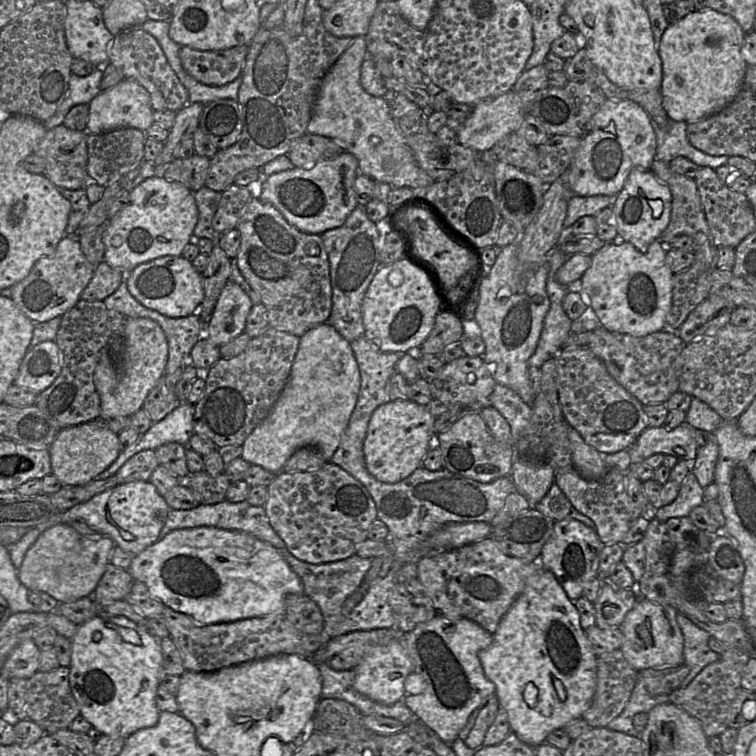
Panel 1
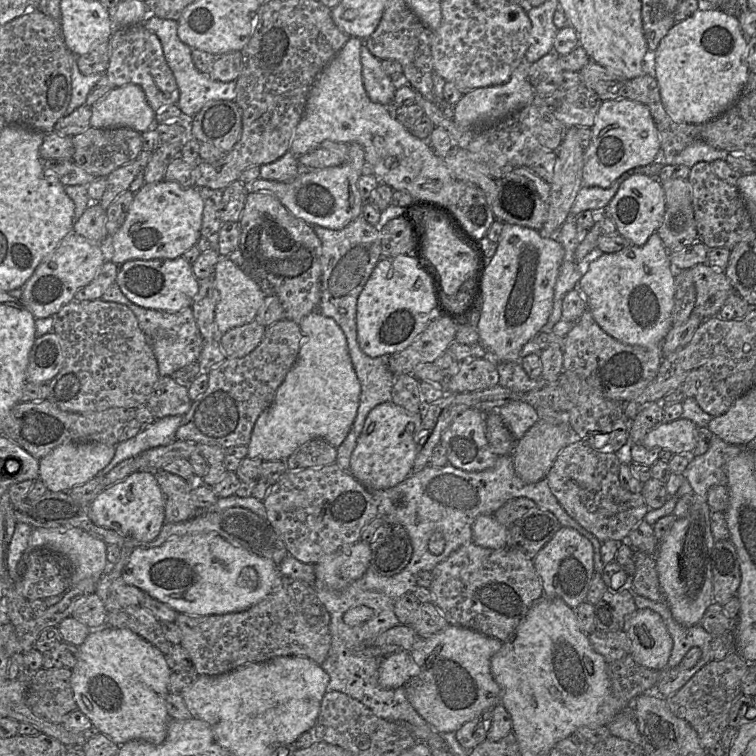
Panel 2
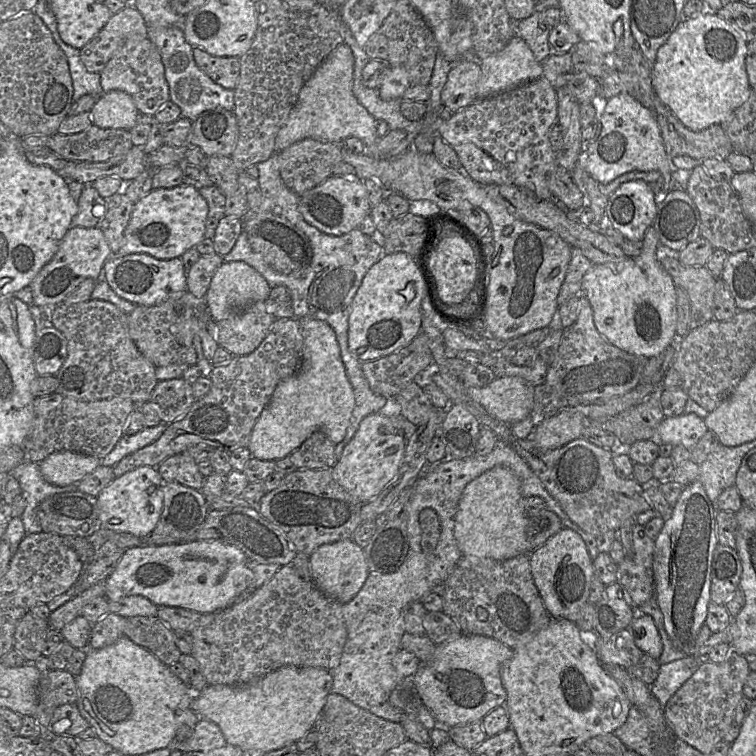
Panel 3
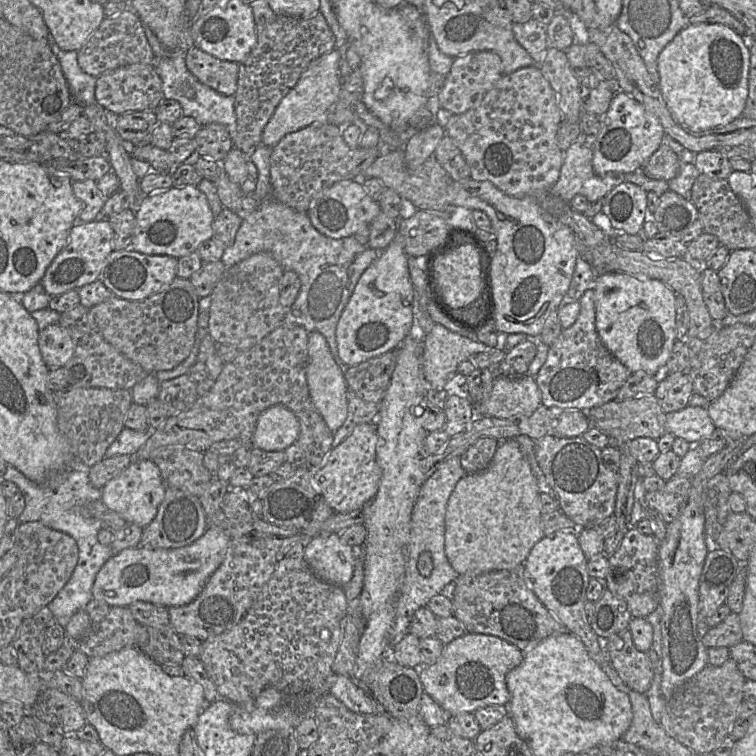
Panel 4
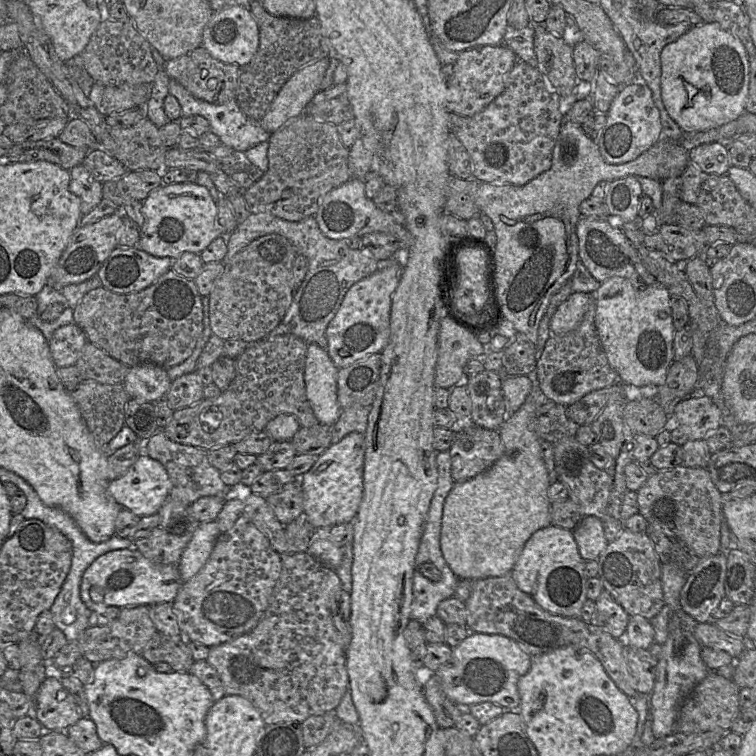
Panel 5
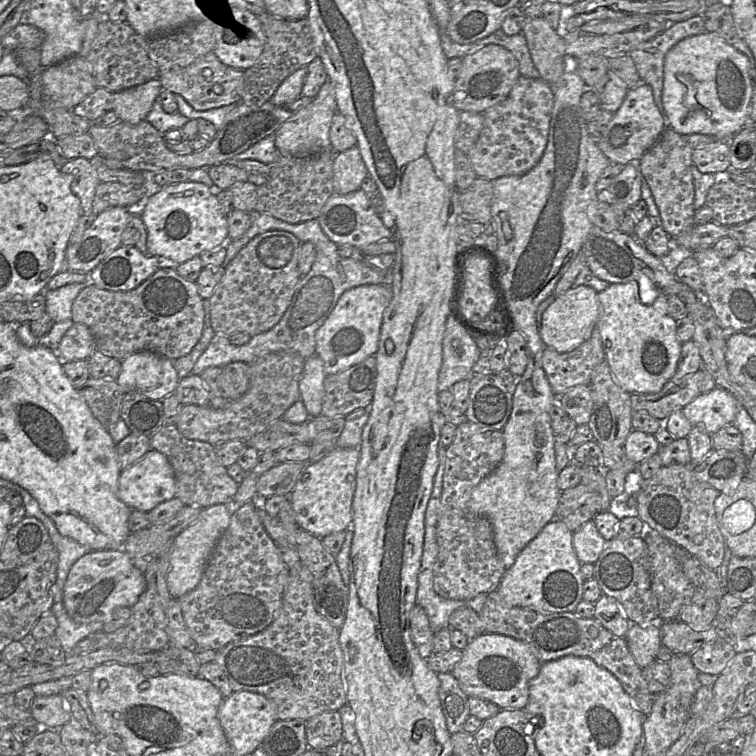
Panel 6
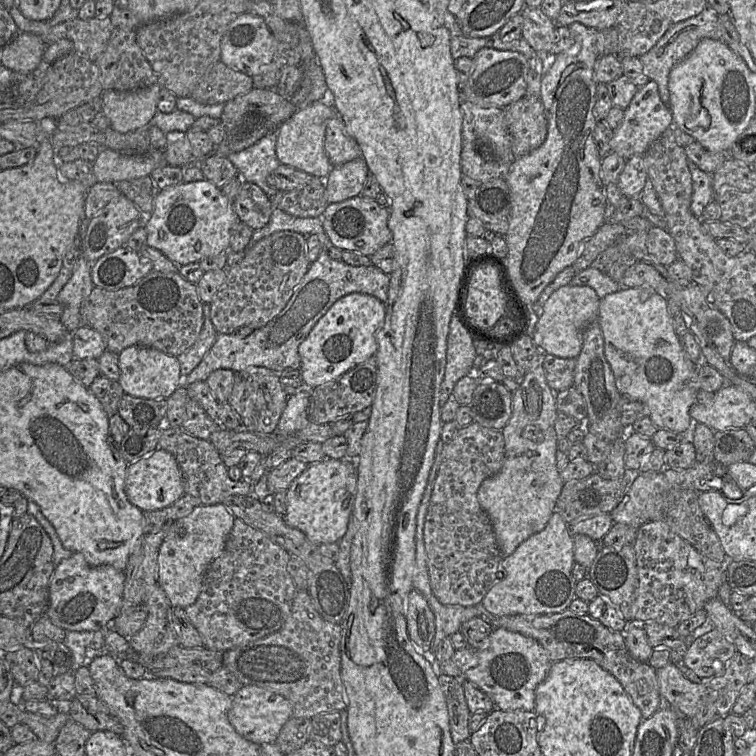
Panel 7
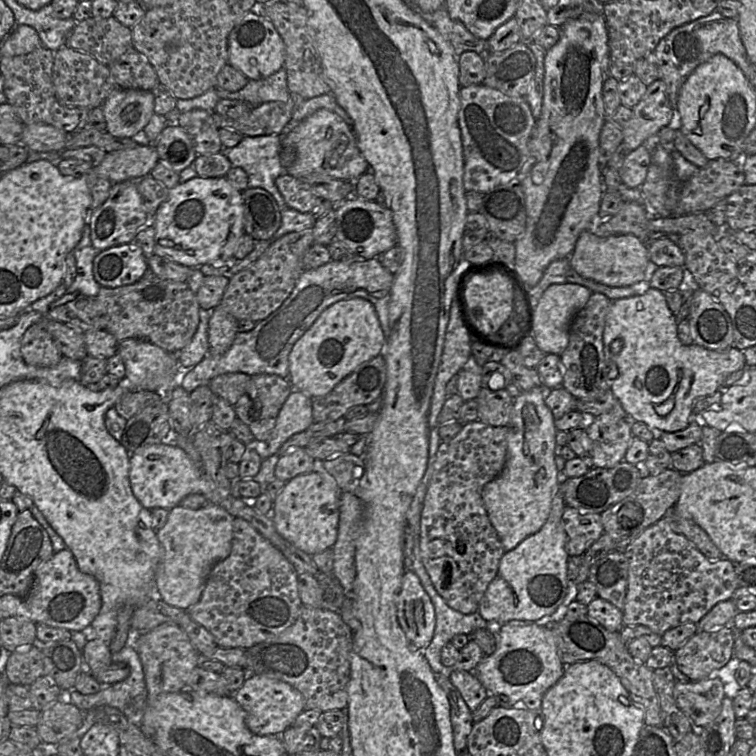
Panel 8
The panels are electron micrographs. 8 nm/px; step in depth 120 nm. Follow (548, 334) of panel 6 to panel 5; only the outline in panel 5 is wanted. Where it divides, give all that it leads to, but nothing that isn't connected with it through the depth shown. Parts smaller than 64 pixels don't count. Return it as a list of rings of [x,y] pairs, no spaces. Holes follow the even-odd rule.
[[[584,292],[572,293],[550,318],[551,334],[564,335],[574,330],[581,322],[588,308],[591,294]]]

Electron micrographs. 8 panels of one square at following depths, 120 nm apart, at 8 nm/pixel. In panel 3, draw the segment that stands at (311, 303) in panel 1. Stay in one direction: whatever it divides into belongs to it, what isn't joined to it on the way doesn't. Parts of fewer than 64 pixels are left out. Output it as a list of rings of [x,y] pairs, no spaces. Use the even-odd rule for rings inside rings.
[[[259,187],[247,191],[246,199],[248,209],[242,217],[242,229],[247,234],[252,250],[280,273],[304,271],[312,259],[312,248],[307,235],[287,220],[281,214],[281,208],[265,198]]]

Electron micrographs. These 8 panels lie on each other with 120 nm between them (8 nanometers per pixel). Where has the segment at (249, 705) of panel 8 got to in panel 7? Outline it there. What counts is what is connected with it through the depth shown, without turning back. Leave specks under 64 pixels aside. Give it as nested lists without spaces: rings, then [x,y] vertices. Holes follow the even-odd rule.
[[[242,686],[233,696],[228,719],[236,732],[246,740],[261,745],[274,743],[283,725],[292,717],[291,703],[273,691],[256,686]]]

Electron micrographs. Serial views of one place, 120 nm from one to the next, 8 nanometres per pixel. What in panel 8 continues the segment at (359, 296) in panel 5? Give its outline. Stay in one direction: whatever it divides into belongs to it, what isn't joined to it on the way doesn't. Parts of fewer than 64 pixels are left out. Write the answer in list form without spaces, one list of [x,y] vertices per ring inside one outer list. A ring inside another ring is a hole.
[[[363,298],[341,300],[327,309],[295,342],[288,361],[290,384],[314,398],[329,393],[360,364],[385,354],[385,335],[374,305]]]

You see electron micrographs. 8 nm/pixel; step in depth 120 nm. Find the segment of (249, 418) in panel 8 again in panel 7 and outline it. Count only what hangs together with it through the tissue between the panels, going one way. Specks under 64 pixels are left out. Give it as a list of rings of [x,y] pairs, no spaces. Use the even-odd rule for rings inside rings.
[[[259,366],[234,371],[234,386],[229,403],[241,418],[241,424],[254,433],[272,433],[280,420],[288,395],[283,389],[278,372]]]

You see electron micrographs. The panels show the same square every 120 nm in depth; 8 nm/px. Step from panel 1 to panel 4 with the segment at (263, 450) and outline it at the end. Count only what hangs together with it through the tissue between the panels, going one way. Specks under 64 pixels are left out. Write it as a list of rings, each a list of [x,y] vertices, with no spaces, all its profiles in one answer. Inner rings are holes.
[[[318,331],[308,333],[308,364],[306,379],[310,398],[328,428],[334,433],[344,423],[347,412],[347,389],[343,371],[335,362],[327,340]],[[273,405],[259,415],[251,447],[264,451],[284,451],[296,441],[299,432],[296,415],[283,405]]]

